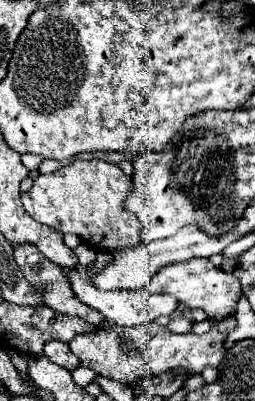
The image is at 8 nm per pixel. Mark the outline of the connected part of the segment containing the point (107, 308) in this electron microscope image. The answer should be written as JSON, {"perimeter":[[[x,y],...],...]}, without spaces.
{"perimeter":[[[72,269],[72,275],[66,275],[68,283],[72,287],[72,293],[86,303],[88,307],[94,307],[96,311],[100,311],[104,315],[106,321],[112,321],[116,325],[144,325],[150,323],[154,319],[158,319],[160,315],[170,315],[176,309],[176,299],[152,299],[146,291],[100,291],[96,287],[92,287],[92,283],[88,283],[88,279],[84,279],[84,275],[76,275],[76,271]]]}

